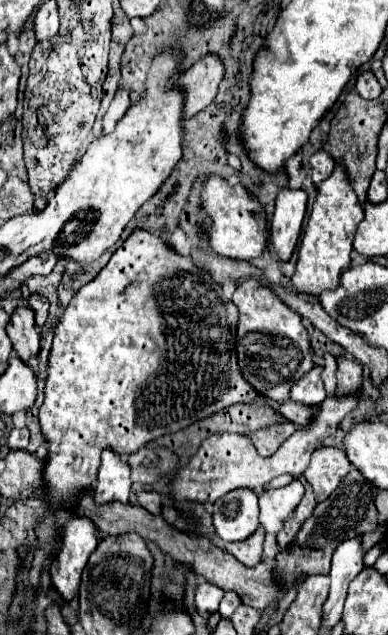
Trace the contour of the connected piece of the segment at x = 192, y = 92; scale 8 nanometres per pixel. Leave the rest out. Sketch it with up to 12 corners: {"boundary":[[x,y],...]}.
{"boundary":[[202,56],[178,78],[186,118],[214,100],[224,64]]}

